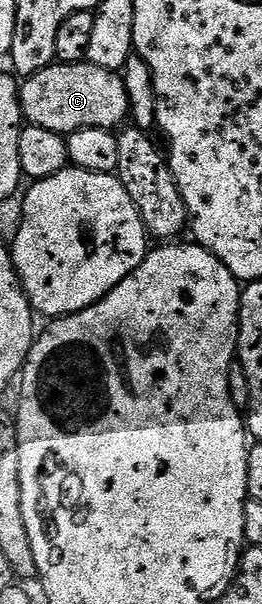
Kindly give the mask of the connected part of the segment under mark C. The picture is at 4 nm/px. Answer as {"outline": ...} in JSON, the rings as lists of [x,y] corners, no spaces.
{"outline":[[[88,61],[54,62],[20,84],[21,107],[32,126],[51,129],[66,137],[88,127],[113,131],[120,128],[129,115],[129,91],[121,77],[118,72],[108,71]]]}

